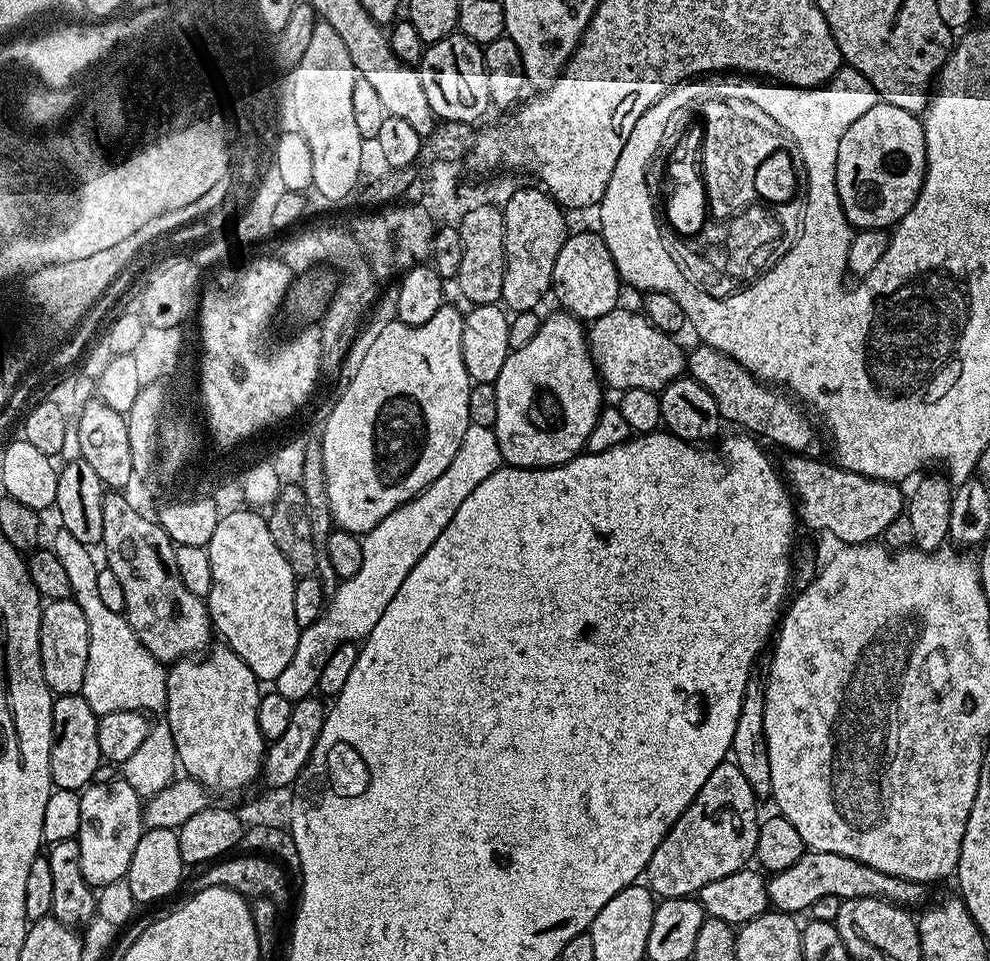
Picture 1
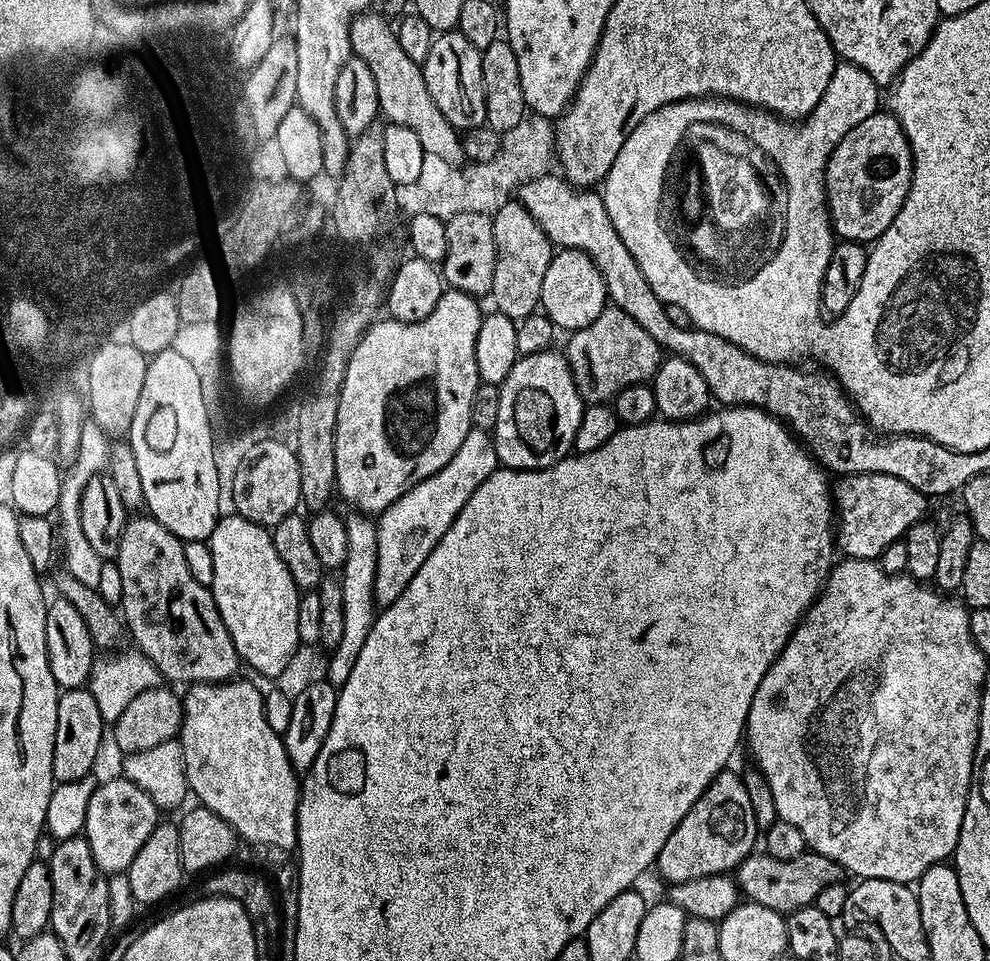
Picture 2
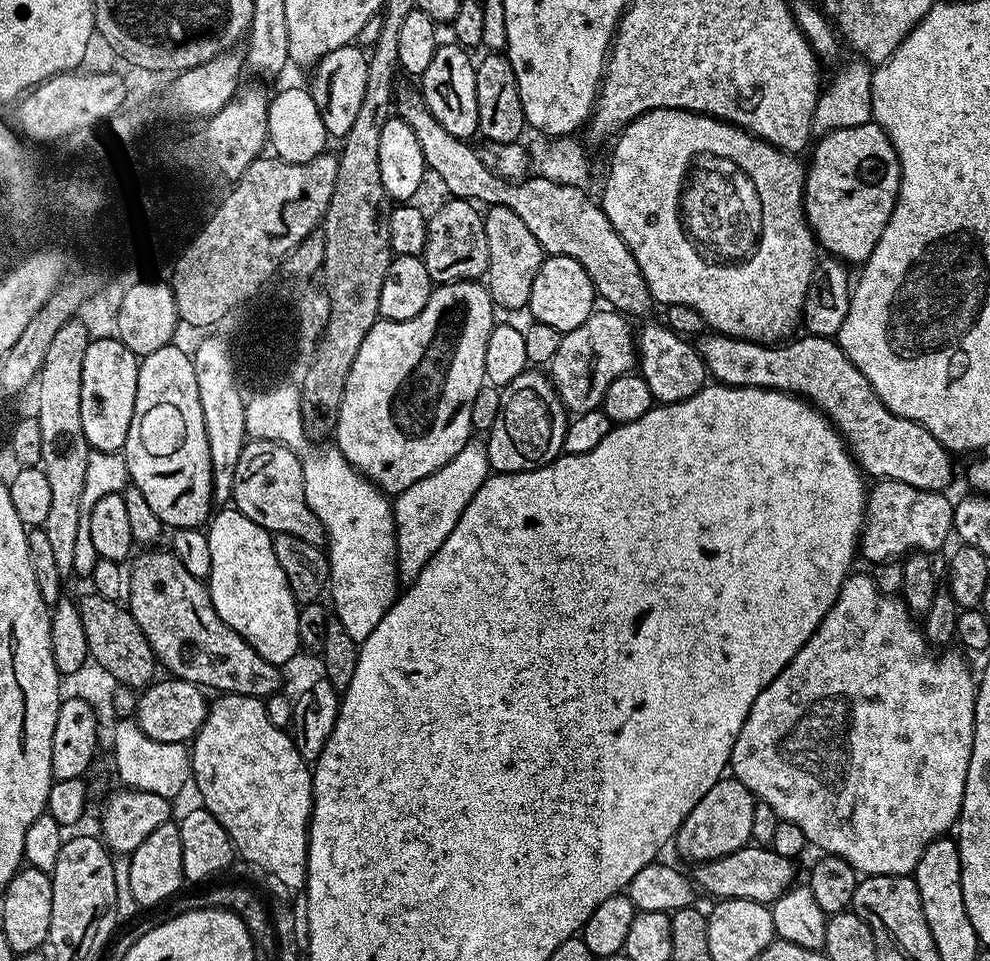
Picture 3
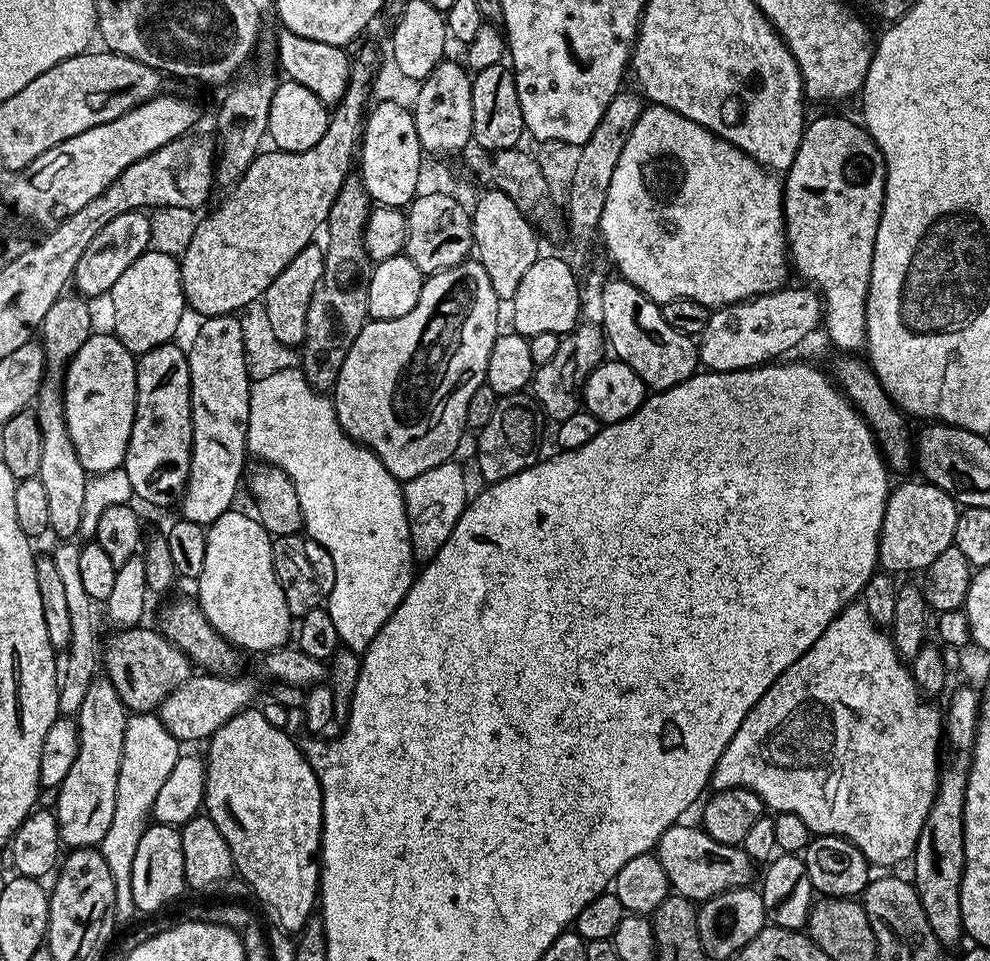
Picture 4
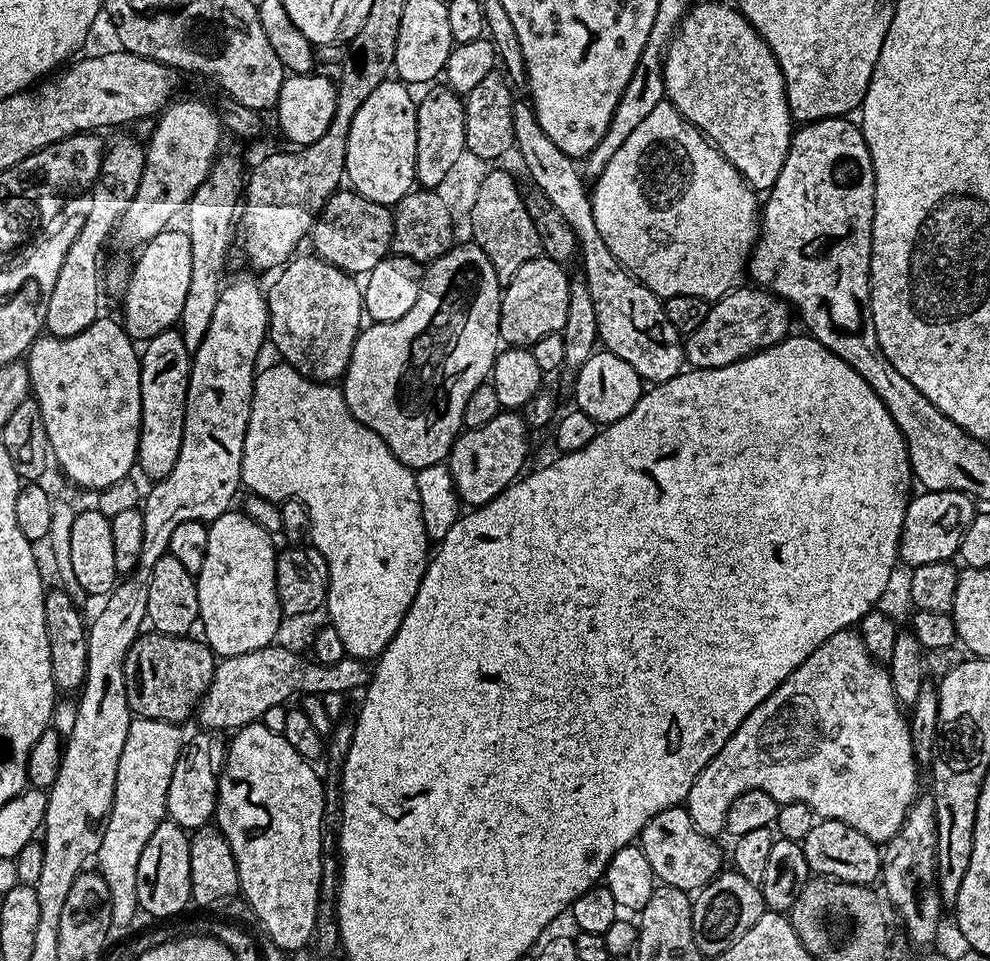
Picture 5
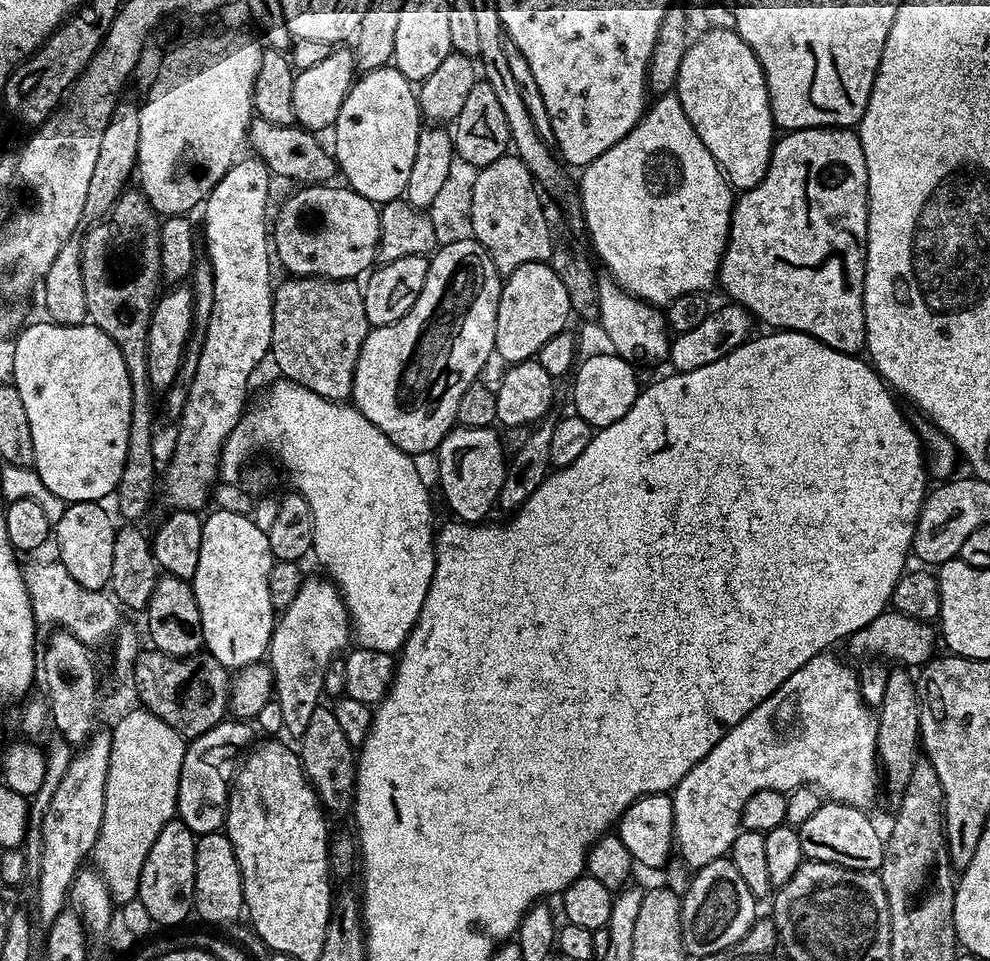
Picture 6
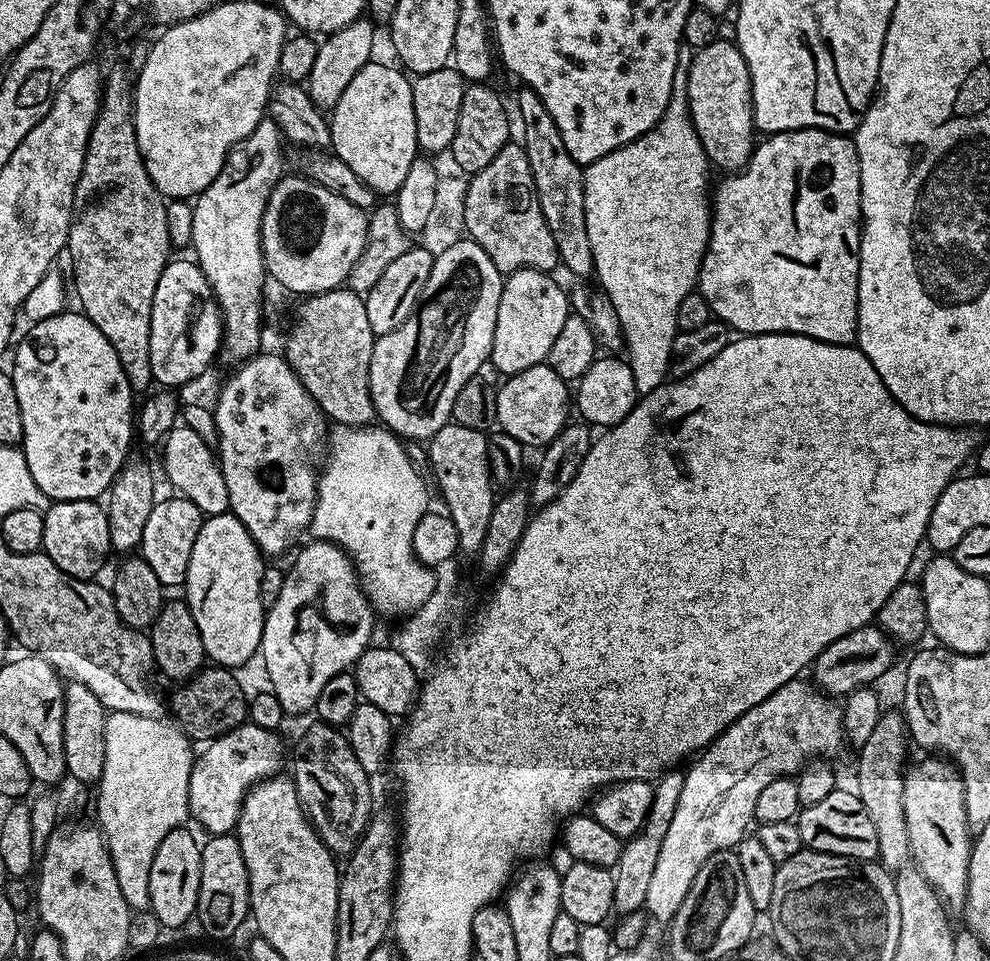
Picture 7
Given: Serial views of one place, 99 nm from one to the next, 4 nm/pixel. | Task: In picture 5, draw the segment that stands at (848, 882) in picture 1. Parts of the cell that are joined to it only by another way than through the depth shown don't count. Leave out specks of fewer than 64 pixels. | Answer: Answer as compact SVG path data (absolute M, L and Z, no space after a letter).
M684 806L667 808L654 814L654 818L650 818L650 822L646 822L641 830L638 843L642 854L646 854L646 862L650 862L650 870L657 881L689 894L705 888L715 876L720 875L726 864L725 849L723 852L713 837L698 831Z

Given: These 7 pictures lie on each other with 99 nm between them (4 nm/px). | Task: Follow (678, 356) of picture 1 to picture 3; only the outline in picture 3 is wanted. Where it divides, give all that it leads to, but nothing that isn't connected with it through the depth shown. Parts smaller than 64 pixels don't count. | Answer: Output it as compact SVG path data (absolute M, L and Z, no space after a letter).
M615 310L600 311L593 311L582 326L561 335L550 365L550 379L556 393L565 409L578 416L600 408L610 382L614 382L614 378L629 375L638 364L634 328L632 332L628 325L631 323Z

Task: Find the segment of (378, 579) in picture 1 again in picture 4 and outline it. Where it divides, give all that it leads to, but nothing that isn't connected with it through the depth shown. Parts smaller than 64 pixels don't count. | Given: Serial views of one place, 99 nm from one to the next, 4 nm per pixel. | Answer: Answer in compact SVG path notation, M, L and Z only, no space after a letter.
M450 459L445 464L434 466L434 470L426 470L426 474L418 474L418 478L407 481L403 485L406 514L410 522L410 542L417 561L427 562L442 550L446 538L454 530L458 518L468 507L470 491L468 480L464 477L464 468Z

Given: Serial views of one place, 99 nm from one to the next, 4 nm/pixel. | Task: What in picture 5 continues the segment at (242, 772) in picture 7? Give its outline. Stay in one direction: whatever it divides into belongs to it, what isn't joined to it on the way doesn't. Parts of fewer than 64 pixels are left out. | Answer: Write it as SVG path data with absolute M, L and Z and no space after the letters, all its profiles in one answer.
M196 730L192 737L187 737L181 747L180 757L174 766L174 774L170 774L170 790L168 791L168 816L178 826L186 830L203 828L216 814L216 788L220 784L220 770L224 767L225 741L211 730Z

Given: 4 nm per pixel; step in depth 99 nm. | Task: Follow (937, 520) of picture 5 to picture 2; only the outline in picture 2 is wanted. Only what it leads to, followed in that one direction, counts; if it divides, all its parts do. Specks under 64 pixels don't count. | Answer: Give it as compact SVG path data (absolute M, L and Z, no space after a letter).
M854 474L841 476L835 481L832 503L838 517L834 528L835 547L839 551L841 548L849 560L879 561L882 550L886 550L890 542L903 540L910 526L925 519L927 512L924 511L930 500L910 486L910 482L894 478L894 474Z

